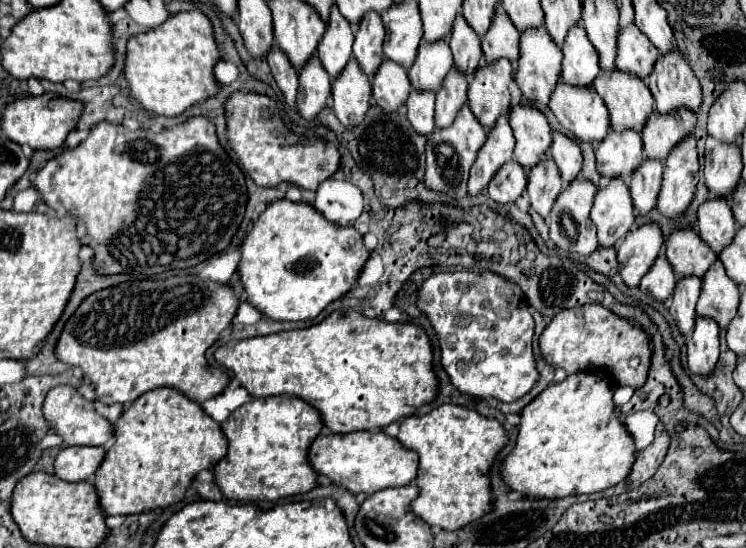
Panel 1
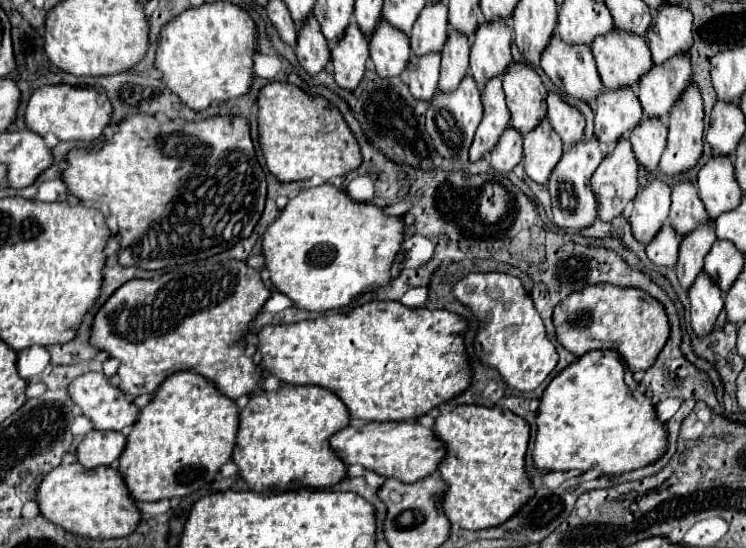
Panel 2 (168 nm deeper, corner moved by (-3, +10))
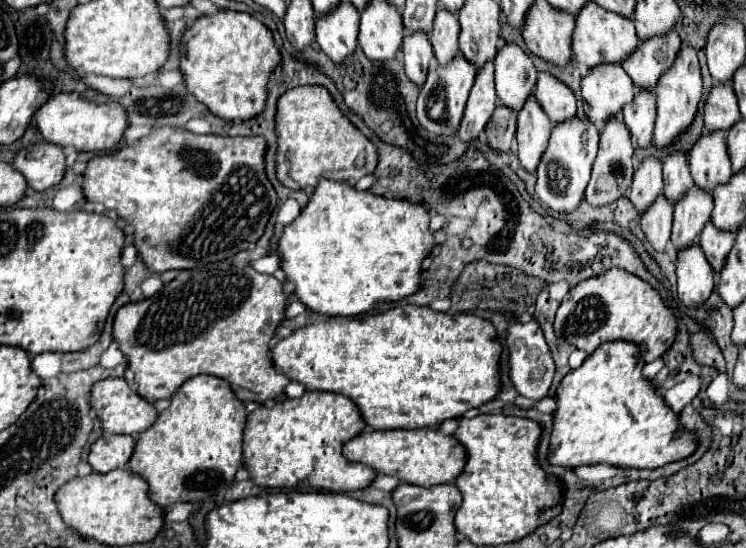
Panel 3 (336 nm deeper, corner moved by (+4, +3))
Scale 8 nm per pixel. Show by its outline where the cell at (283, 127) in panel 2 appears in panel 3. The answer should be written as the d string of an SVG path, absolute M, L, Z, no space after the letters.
M294 87L278 97L276 103L276 177L288 189L304 189L306 185L316 187L320 179L332 181L356 181L376 167L376 147L342 115L324 87Z

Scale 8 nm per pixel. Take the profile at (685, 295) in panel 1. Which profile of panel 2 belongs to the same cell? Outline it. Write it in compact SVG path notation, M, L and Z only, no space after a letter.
M707 218L707 224L701 224L693 232L681 238L679 260L677 260L677 276L681 286L687 290L697 274L703 270L703 258L709 252L711 244L717 240L715 236L715 220Z

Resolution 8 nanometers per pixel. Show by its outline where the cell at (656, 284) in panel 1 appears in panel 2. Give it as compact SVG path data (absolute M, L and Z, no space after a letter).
M663 224L659 234L653 236L651 244L647 244L647 256L657 266L675 266L677 250L679 250L679 234L671 224Z

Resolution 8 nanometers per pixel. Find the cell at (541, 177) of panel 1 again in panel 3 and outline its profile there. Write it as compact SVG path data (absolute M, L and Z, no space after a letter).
M530 97L524 109L518 113L518 161L528 173L536 173L540 165L540 155L548 147L548 135L552 133L552 123L546 113L540 109L534 97Z

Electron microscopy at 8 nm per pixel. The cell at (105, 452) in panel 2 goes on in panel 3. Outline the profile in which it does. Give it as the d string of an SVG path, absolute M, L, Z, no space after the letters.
M102 435L96 439L88 453L88 463L92 471L108 473L112 469L124 467L134 451L134 439L130 435Z

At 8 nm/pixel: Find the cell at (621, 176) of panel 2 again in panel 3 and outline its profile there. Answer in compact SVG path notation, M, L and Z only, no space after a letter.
M610 119L608 125L604 125L604 131L600 133L600 149L592 167L592 177L588 181L584 199L594 207L602 207L624 197L632 183L632 161L634 161L634 147L626 125L620 119Z

